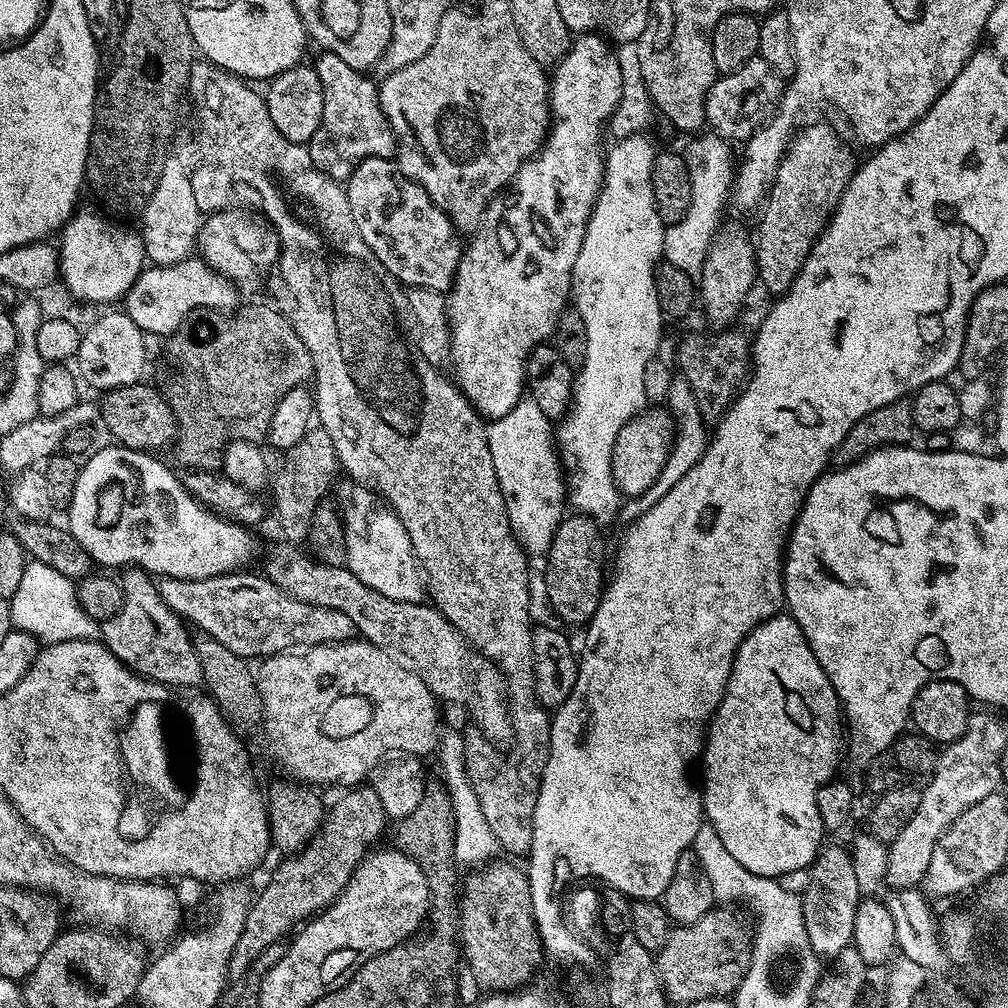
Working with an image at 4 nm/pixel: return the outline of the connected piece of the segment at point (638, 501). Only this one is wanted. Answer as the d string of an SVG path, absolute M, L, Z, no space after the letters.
M674 374L670 382L670 391L665 400L667 407L671 410L676 421L675 439L672 449L667 458L665 466L662 468L658 478L654 484L645 490L641 495L633 497L623 503L621 507L621 517L625 517L625 521L631 522L640 515L643 515L646 509L654 506L668 493L682 477L689 472L690 469L700 461L702 454L705 452L709 443L708 429L704 424L704 418L700 410L701 403L696 397L689 380L684 375Z

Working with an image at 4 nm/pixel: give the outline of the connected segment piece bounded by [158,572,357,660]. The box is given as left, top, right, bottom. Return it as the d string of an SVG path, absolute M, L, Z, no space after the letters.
M247 572L224 573L211 576L208 579L174 579L163 577L159 583L158 595L163 602L191 625L196 624L201 631L210 634L214 639L247 660L254 657L267 658L279 655L287 650L295 648L316 647L318 644L344 643L357 635L354 622L342 611L330 610L328 607L316 606L314 603L306 603L293 596L285 594L282 589L269 580L268 577Z

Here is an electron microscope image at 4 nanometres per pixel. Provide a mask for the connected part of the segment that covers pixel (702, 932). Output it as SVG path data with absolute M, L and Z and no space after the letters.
M716 906L698 922L673 927L666 946L655 957L669 1001L681 1006L702 999L728 998L735 993L752 965L753 933L744 932L743 915L739 907Z

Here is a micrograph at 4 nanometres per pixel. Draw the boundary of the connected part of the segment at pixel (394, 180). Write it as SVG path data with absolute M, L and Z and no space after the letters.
M375 156L366 158L348 177L346 191L350 210L354 214L354 222L358 226L358 234L370 246L376 255L376 264L385 273L389 272L396 280L401 280L408 288L428 288L432 292L447 293L456 278L456 268L460 265L462 244L460 248L461 233L453 224L450 217L433 204L426 190L415 180L409 180L391 159Z

